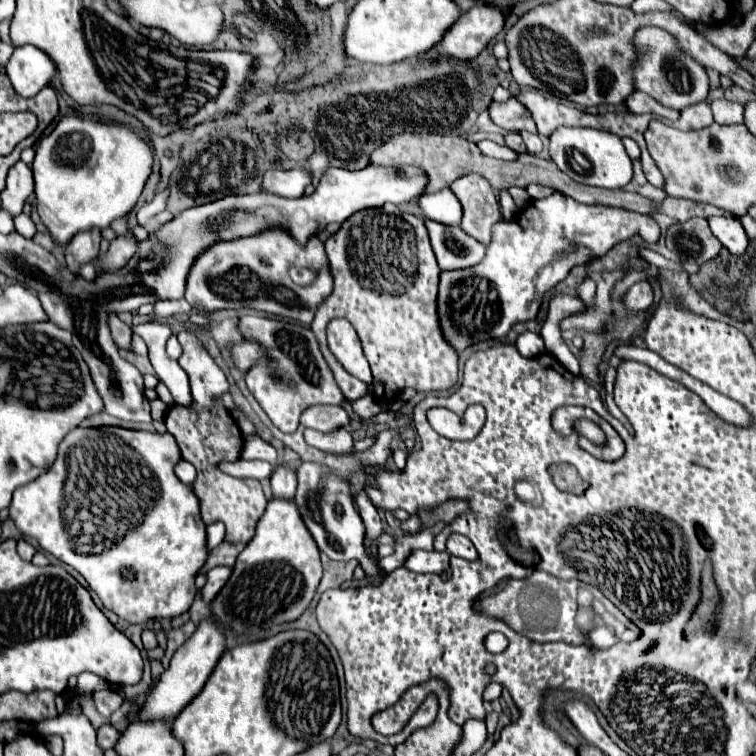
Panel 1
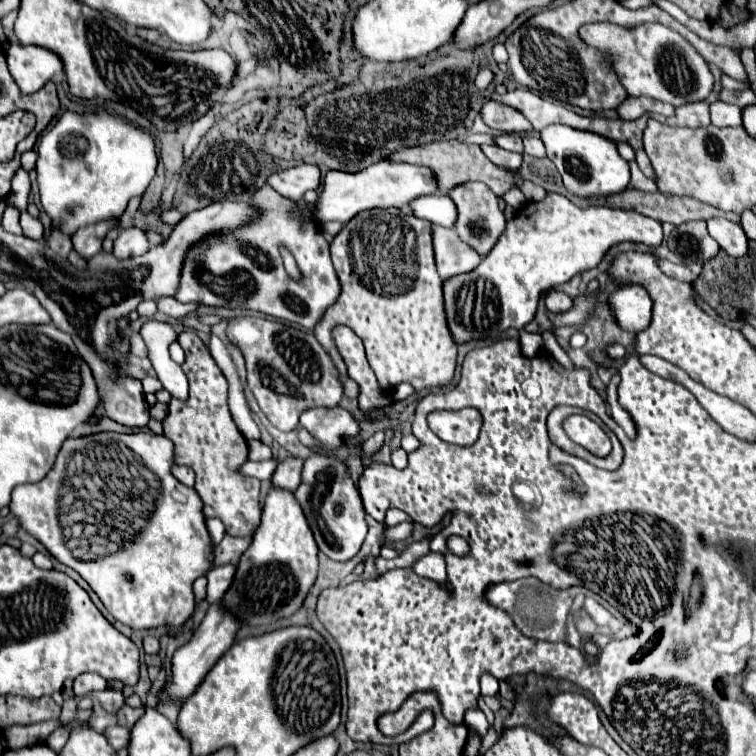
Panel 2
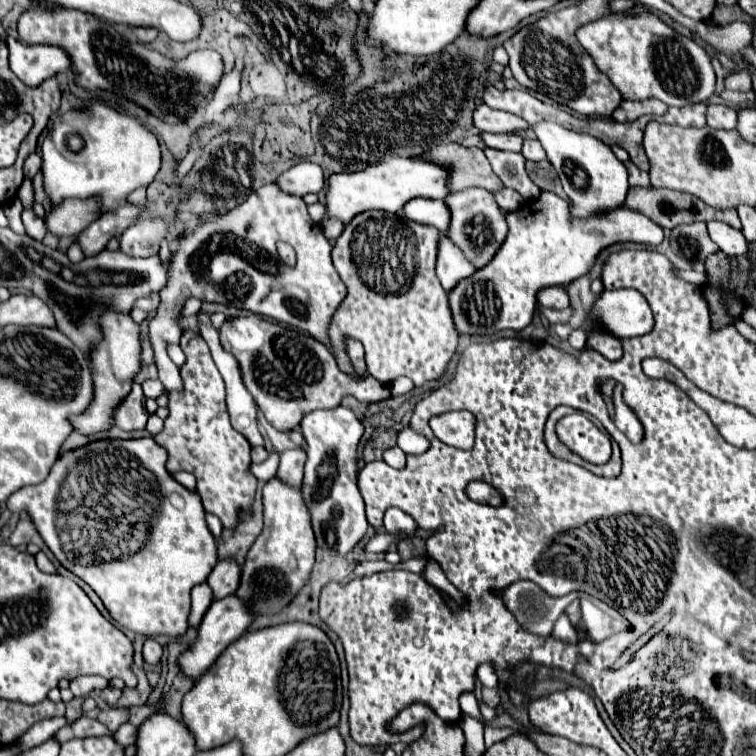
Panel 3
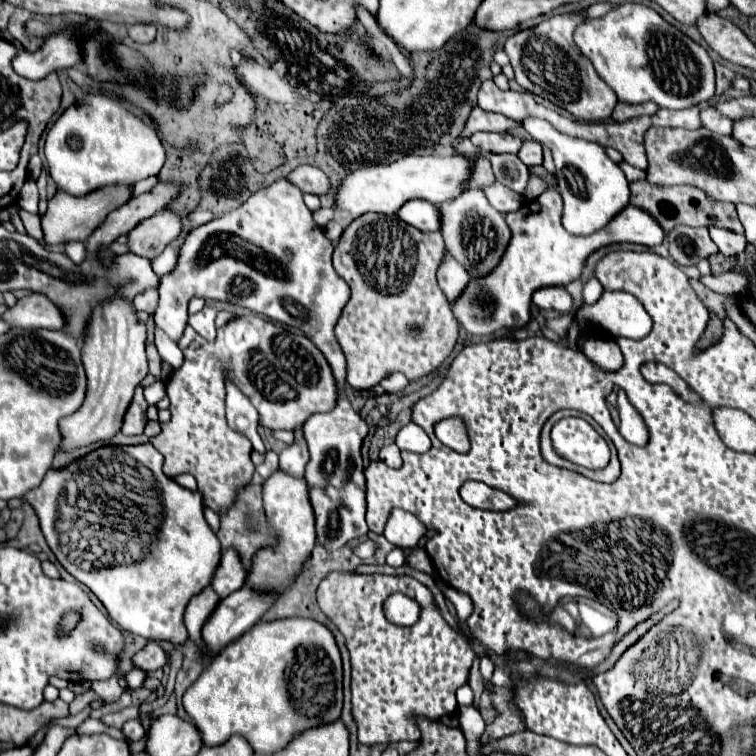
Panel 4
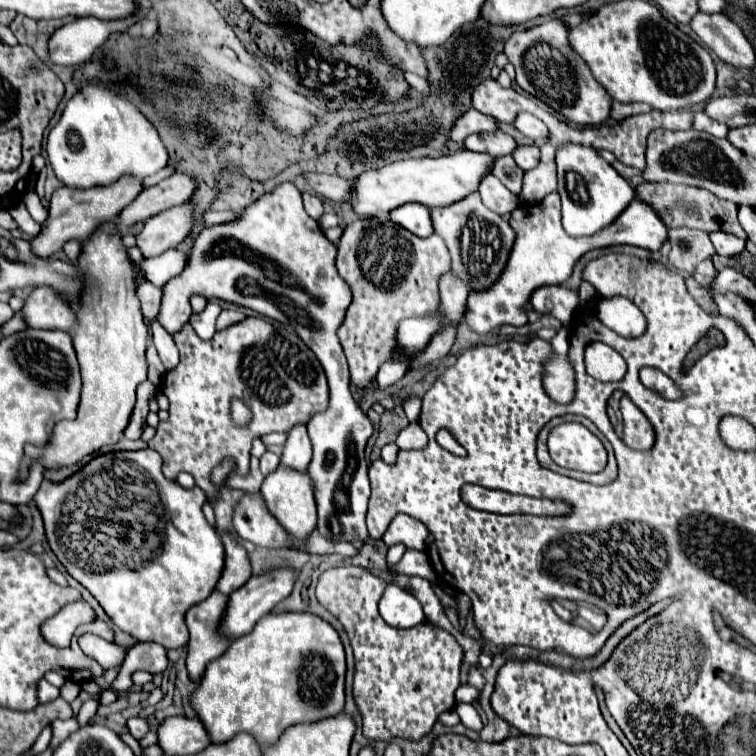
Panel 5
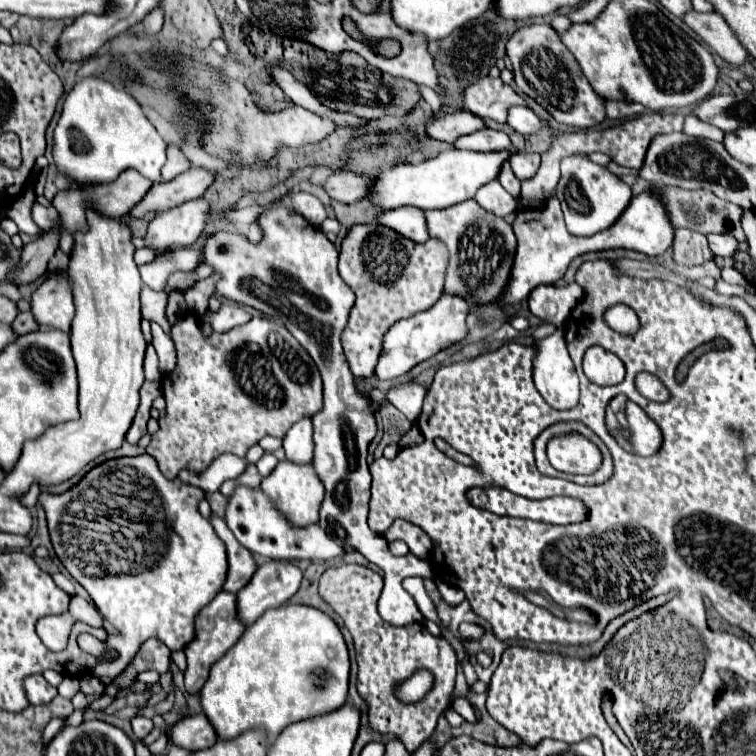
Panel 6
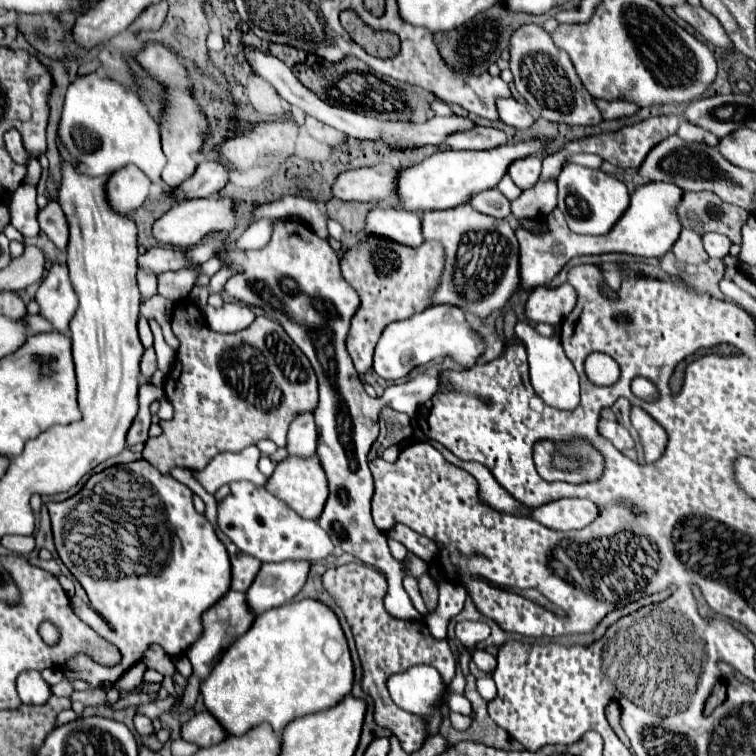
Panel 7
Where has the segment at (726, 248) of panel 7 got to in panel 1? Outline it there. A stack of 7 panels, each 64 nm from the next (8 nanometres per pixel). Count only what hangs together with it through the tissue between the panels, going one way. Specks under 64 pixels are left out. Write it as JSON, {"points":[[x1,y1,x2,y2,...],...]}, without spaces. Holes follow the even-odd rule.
{"points":[[712,216,708,218,710,230,732,254,742,254,748,246,748,234,736,216]]}

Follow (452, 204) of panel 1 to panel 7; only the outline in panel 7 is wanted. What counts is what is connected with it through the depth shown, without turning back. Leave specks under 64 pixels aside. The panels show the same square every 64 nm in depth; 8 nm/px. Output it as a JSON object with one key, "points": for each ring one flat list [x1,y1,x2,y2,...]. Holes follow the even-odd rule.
{"points":[[374,208,368,214,364,232,374,232,406,246,420,246,424,242,420,232,420,216,398,208]]}

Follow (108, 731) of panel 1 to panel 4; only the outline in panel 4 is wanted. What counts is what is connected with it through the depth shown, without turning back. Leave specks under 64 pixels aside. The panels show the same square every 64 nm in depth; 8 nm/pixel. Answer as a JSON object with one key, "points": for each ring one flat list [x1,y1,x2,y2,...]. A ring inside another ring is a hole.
{"points":[[128,720,128,722,122,726,122,732,124,732,124,736,126,736,130,742,136,742,136,740,144,738,144,726,142,726,138,720]]}

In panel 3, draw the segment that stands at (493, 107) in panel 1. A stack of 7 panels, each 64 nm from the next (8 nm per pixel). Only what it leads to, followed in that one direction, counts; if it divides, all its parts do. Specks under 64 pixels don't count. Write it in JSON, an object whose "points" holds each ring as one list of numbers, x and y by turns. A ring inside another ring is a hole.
{"points":[[486,104,476,108,474,124,484,132,518,132,518,130,530,128,530,124,520,120,518,116,512,116,510,112,504,112,504,110,488,108]]}

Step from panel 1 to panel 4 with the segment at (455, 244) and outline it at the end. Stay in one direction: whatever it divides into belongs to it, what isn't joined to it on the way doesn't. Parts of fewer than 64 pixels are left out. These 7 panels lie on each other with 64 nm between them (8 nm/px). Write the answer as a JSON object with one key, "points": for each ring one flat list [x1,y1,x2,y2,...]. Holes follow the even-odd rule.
{"points":[[446,252,444,264,440,264,438,268,438,284,450,302,454,302,468,284,468,272,464,272,464,268,460,268,456,260,452,260,450,252]]}

